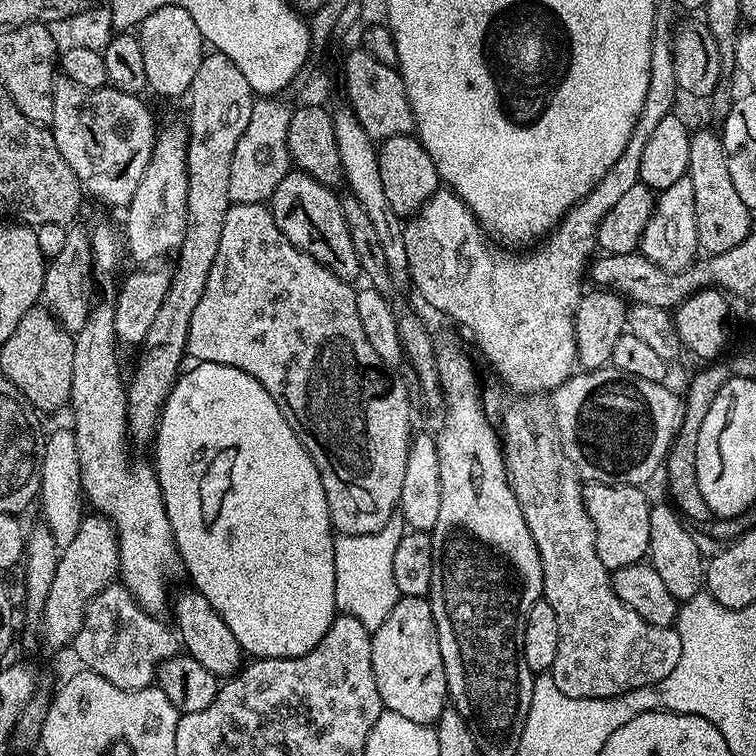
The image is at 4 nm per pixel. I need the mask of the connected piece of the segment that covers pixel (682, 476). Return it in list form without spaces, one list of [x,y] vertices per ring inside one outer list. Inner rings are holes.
[[[712,362],[707,366],[700,366],[700,369],[693,374],[688,389],[682,392],[684,417],[676,432],[676,437],[672,439],[668,456],[664,459],[662,476],[668,479],[668,492],[672,495],[671,503],[681,517],[688,522],[693,522],[692,520],[708,522],[713,519],[711,510],[702,498],[702,490],[698,490],[696,485],[696,443],[698,442],[698,430],[702,430],[702,418],[706,418],[714,398],[718,398],[718,390],[722,390],[722,386],[731,376],[736,376],[736,368],[732,368],[727,362]]]

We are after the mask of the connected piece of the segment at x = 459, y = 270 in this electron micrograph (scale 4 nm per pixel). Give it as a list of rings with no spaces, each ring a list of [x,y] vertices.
[[[661,3],[656,9],[656,30],[652,38],[652,49],[650,50],[650,86],[646,86],[646,102],[642,106],[642,114],[638,118],[638,122],[634,126],[634,130],[628,139],[626,150],[622,150],[622,158],[618,158],[618,162],[614,162],[614,166],[610,166],[610,170],[606,170],[606,174],[595,186],[590,190],[590,194],[586,194],[586,198],[582,198],[576,205],[572,207],[561,219],[560,223],[552,229],[550,235],[539,245],[541,246],[537,252],[532,252],[529,256],[519,256],[519,251],[508,250],[512,252],[500,253],[498,249],[491,248],[489,237],[486,235],[480,223],[476,220],[476,215],[458,197],[451,188],[441,186],[437,188],[436,193],[430,197],[426,203],[420,207],[420,211],[411,217],[404,226],[404,241],[406,242],[406,262],[408,263],[408,274],[410,277],[411,287],[416,287],[416,292],[433,308],[436,312],[441,312],[444,316],[449,316],[452,320],[457,320],[462,327],[468,332],[476,335],[476,344],[484,351],[489,362],[496,367],[497,372],[504,378],[505,382],[513,388],[516,394],[544,394],[549,390],[564,384],[569,376],[573,375],[574,369],[577,367],[576,358],[576,339],[574,338],[574,314],[578,310],[578,302],[582,295],[580,283],[586,280],[586,273],[590,268],[590,261],[593,259],[594,253],[597,251],[596,231],[602,222],[602,218],[606,218],[606,214],[610,214],[610,210],[614,210],[614,206],[618,206],[618,201],[624,197],[630,189],[640,183],[640,167],[642,166],[642,150],[646,147],[646,141],[650,138],[658,122],[662,122],[662,118],[673,115],[676,104],[676,96],[678,97],[678,89],[675,82],[674,74],[674,54],[672,53],[674,25],[676,20],[677,9],[670,5]]]

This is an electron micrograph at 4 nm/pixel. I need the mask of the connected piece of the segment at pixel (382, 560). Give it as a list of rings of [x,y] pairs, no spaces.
[[[393,514],[390,522],[382,526],[374,534],[362,534],[361,536],[345,536],[334,539],[334,598],[337,609],[343,615],[358,618],[362,626],[374,630],[386,622],[390,610],[400,601],[400,591],[398,585],[394,583],[394,550],[398,550],[398,542],[402,542],[406,525],[404,519],[399,514]]]

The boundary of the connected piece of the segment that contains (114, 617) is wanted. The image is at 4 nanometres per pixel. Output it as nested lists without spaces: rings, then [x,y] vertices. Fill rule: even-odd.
[[[113,582],[92,600],[84,615],[82,628],[72,643],[72,651],[87,671],[106,678],[120,689],[151,687],[160,663],[177,655],[179,648],[179,637],[175,631],[160,621],[157,615],[147,613],[129,589],[118,582]]]

